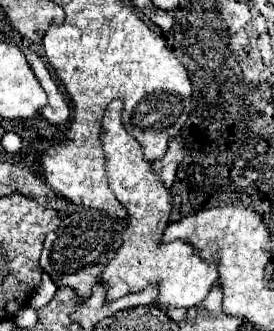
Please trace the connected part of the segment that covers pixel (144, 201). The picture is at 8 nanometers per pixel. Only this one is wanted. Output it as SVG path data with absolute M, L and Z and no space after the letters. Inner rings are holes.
M114 99L102 119L102 145L108 165L110 187L128 209L128 227L122 235L124 243L118 249L116 257L102 271L102 281L108 287L108 301L120 299L128 293L142 291L146 285L158 285L160 295L156 305L164 307L194 307L208 295L210 287L218 281L220 273L216 271L216 261L204 261L200 251L186 241L162 243L160 237L170 219L172 211L172 191L164 181L154 173L152 161L144 161L144 151L140 143L124 129L122 125L122 101Z

